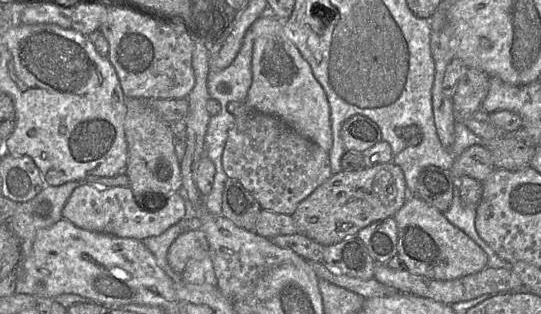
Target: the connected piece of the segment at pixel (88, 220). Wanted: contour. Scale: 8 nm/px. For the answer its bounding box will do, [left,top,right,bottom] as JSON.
[62,183,186,241]

